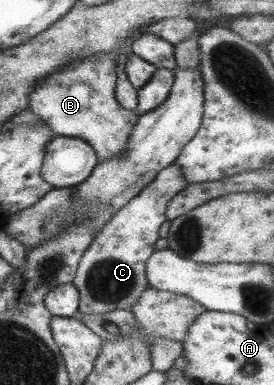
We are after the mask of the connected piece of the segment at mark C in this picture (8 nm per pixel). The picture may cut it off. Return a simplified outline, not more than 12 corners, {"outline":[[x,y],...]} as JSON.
{"outline":[[169,164],[104,223],[72,281],[79,313],[129,310],[148,289]]}

